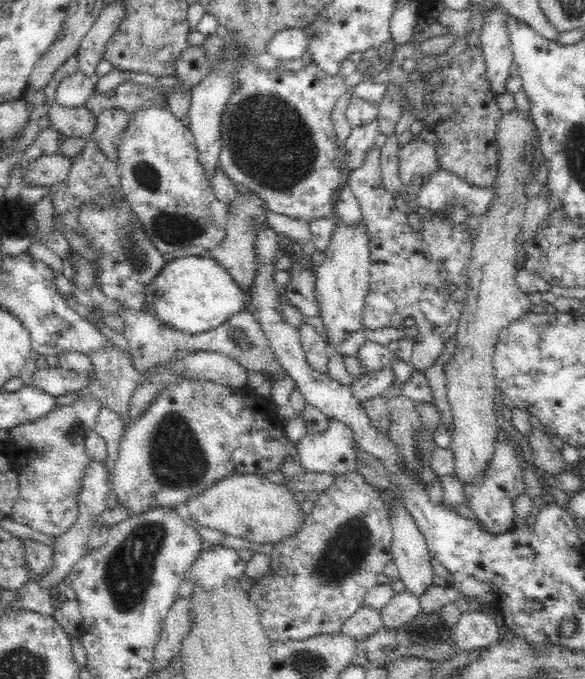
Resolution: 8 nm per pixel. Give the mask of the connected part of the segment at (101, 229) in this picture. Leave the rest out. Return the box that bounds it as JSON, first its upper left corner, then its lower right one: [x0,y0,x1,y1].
[80,196,166,311]

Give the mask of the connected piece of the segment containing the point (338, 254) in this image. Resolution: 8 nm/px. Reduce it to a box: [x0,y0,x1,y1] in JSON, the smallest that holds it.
[314,217,369,347]

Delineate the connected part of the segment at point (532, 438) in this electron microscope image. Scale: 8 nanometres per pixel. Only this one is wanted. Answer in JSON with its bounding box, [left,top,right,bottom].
[528,428,569,476]

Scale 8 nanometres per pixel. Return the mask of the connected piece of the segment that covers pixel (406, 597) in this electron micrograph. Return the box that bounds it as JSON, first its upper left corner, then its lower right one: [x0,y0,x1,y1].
[380,588,422,628]

